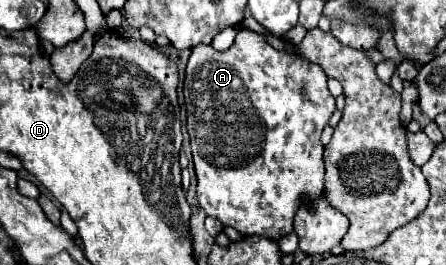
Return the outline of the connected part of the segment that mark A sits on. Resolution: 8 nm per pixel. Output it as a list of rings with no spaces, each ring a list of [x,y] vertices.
[[[241,28],[237,32],[235,44],[225,52],[215,52],[211,46],[195,46],[191,50],[191,58],[187,62],[187,78],[185,78],[185,106],[187,106],[187,130],[191,136],[191,150],[193,150],[193,164],[197,174],[197,200],[199,206],[207,212],[207,216],[217,218],[223,226],[235,228],[243,236],[265,236],[269,240],[279,240],[293,232],[293,216],[299,210],[301,202],[305,198],[319,198],[323,194],[323,144],[321,144],[321,132],[327,126],[331,114],[335,112],[335,98],[331,96],[327,88],[327,76],[321,66],[303,60],[299,56],[287,54],[285,50],[275,50],[267,44],[265,36]]]

